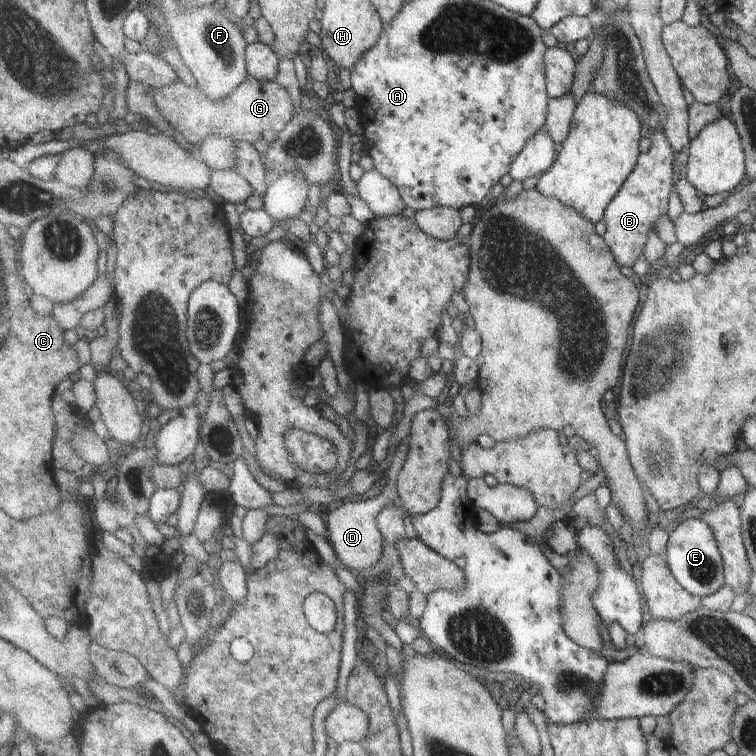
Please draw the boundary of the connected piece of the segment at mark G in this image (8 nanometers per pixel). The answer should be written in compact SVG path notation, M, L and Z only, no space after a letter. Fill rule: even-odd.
M251 77L241 83L229 96L218 101L212 101L200 85L189 86L183 79L169 86L155 88L154 101L164 119L179 129L192 148L197 150L201 142L213 132L250 144L259 138L271 144L294 117L293 112L296 111L293 110L294 102L291 95L281 84L261 82Z

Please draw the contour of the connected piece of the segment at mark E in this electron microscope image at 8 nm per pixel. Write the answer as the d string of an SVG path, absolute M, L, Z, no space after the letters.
M683 519L668 534L665 552L667 566L674 578L688 592L698 596L700 599L714 592L723 586L723 575L721 572L721 553L715 540L715 534L701 519Z

